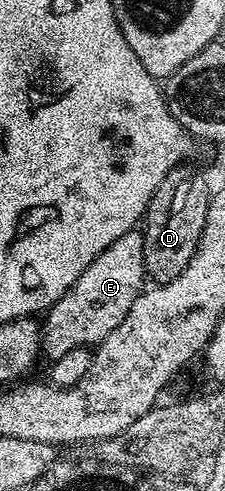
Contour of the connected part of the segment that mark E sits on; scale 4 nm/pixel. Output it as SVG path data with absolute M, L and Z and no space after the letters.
M131 231L122 235L122 239L114 239L114 243L78 275L74 287L47 310L48 322L42 325L42 353L45 358L49 357L49 362L61 359L75 348L99 345L118 323L122 323L146 285L143 237L143 232Z

